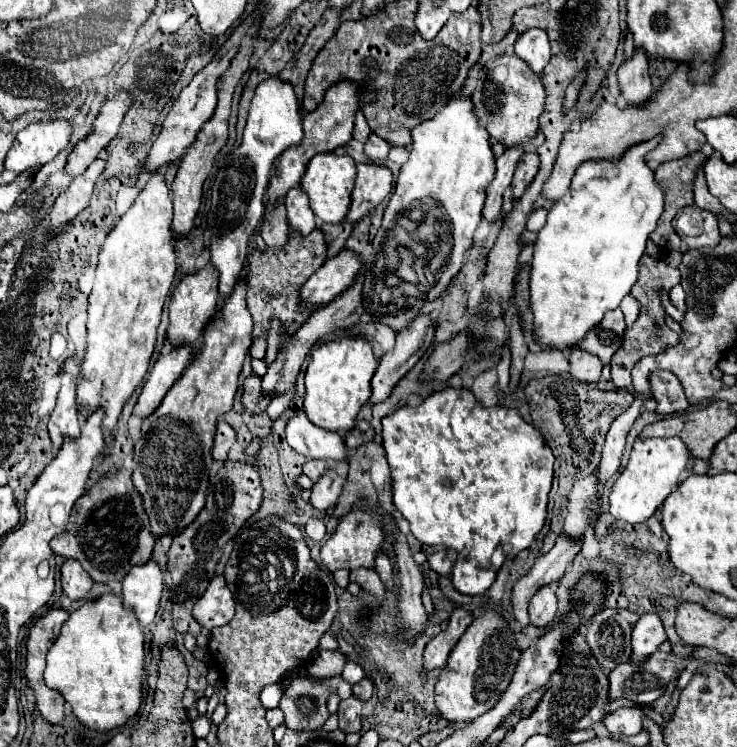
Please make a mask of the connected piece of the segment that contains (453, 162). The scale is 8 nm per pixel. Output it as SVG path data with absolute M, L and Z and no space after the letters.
M456 92L446 106L430 120L418 124L412 130L412 150L406 164L400 168L396 190L392 192L384 212L382 226L376 236L386 236L388 225L394 224L402 210L410 210L414 200L436 198L450 216L452 222L452 254L448 264L462 260L464 252L472 246L472 236L480 224L480 212L486 200L486 188L494 180L496 156L490 144L490 132L480 126L474 114L474 102L470 94Z

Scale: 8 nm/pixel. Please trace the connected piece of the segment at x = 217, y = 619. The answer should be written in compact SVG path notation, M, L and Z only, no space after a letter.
M218 574L208 590L202 594L202 598L194 604L194 616L196 620L212 630L216 626L224 626L234 616L234 596L226 584L224 574Z

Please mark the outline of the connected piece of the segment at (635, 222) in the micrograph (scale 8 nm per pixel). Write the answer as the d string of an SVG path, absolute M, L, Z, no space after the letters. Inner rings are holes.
M662 134L652 140L630 146L622 158L614 162L586 162L582 164L570 184L570 190L554 202L548 212L546 226L538 232L534 242L532 272L530 272L530 302L534 312L534 334L540 346L554 346L558 350L574 346L584 334L600 324L604 314L618 308L622 298L630 292L638 278L638 262L644 254L646 240L654 232L664 210L664 194L654 178L654 170L646 164L646 154L654 150Z

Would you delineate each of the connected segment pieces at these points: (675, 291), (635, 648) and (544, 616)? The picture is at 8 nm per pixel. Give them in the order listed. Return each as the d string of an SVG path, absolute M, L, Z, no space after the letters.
M680 284L670 290L670 302L672 302L678 310L682 310L682 312L686 310L686 298L684 298L684 296L686 296L686 292L682 290Z
M644 614L632 630L632 658L630 664L642 664L644 658L654 654L666 642L666 630L658 614Z
M550 586L538 590L530 600L530 620L534 626L546 628L556 614L556 596Z

